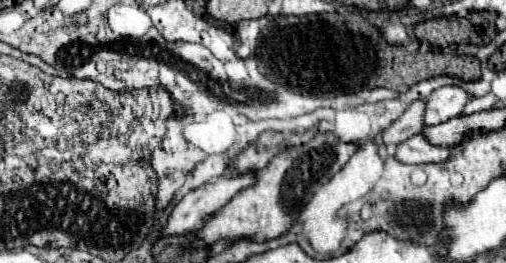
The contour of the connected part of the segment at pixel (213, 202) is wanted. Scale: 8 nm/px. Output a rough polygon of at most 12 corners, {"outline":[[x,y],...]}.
{"outline":[[253,171],[223,175],[189,191],[169,213],[161,237],[199,229],[237,191],[255,183]]}

